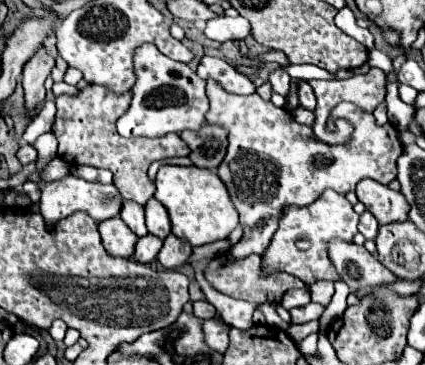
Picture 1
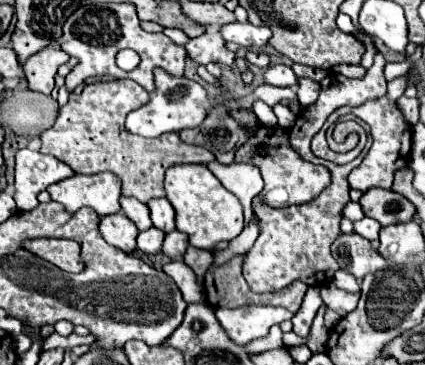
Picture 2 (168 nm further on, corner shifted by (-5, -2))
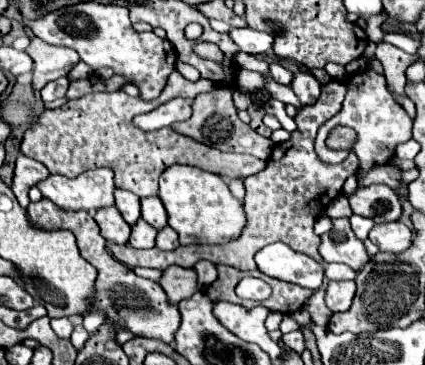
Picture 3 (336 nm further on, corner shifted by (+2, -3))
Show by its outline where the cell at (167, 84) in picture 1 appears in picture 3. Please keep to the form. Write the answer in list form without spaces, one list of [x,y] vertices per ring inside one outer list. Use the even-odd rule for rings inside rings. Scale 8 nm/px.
[[[175,98],[169,100],[165,104],[161,104],[159,108],[155,108],[149,114],[141,114],[135,118],[135,124],[143,130],[159,130],[165,126],[171,126],[173,122],[181,122],[187,120],[191,116],[191,102],[183,100],[183,98]]]

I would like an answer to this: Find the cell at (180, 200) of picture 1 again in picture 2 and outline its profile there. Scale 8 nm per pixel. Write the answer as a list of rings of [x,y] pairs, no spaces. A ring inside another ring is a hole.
[[[176,165],[166,171],[166,199],[176,211],[176,229],[190,237],[190,245],[198,249],[214,249],[220,241],[238,237],[244,229],[244,213],[240,199],[230,193],[206,165]]]

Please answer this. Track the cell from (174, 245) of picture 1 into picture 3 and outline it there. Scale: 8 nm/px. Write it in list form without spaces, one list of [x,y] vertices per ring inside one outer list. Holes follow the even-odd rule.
[[[165,226],[159,230],[157,234],[157,248],[161,250],[173,250],[179,246],[179,240],[177,240],[177,232],[171,228],[171,226]]]

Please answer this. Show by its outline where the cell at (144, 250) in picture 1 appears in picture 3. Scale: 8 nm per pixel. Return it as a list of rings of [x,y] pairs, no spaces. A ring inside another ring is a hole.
[[[139,218],[139,220],[133,224],[129,244],[131,244],[133,248],[153,248],[153,246],[155,246],[155,236],[157,236],[157,230],[155,230],[153,226],[149,226],[143,218]]]

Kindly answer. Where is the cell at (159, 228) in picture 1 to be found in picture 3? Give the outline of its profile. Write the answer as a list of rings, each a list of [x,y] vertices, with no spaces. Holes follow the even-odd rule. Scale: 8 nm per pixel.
[[[159,196],[143,198],[141,212],[143,212],[143,220],[147,220],[155,230],[161,230],[167,226],[167,212],[165,212]]]

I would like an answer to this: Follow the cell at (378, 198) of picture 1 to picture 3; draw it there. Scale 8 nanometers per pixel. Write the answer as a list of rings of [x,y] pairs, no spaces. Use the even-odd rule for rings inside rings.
[[[373,184],[359,188],[349,196],[349,206],[353,214],[371,218],[373,222],[395,222],[401,216],[401,200],[389,186]]]

